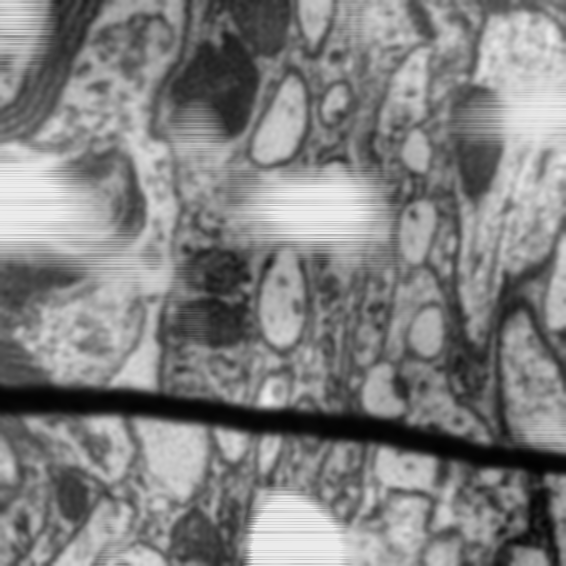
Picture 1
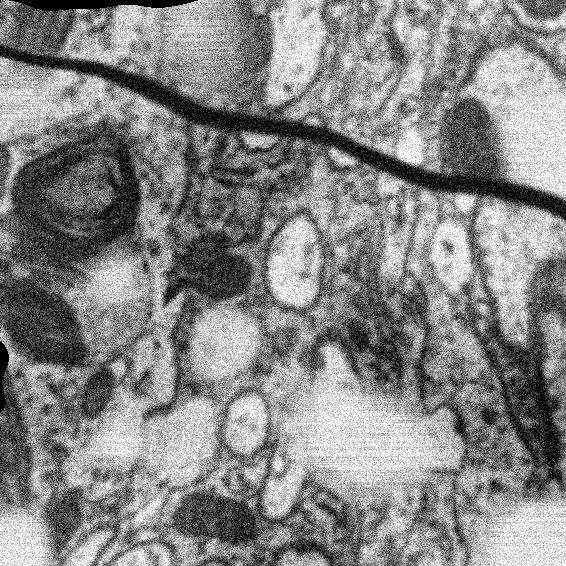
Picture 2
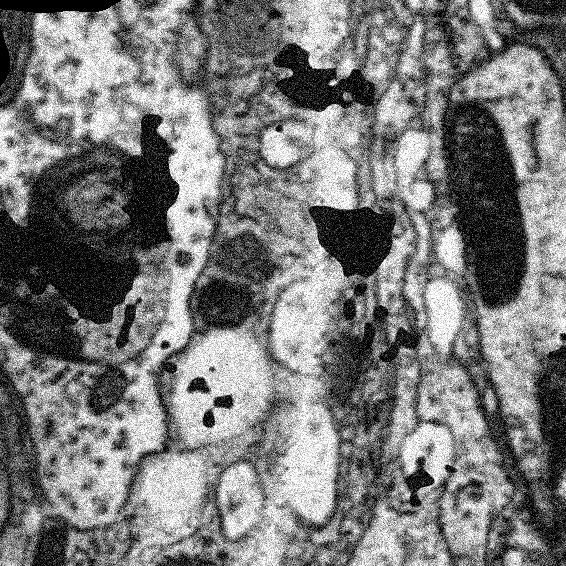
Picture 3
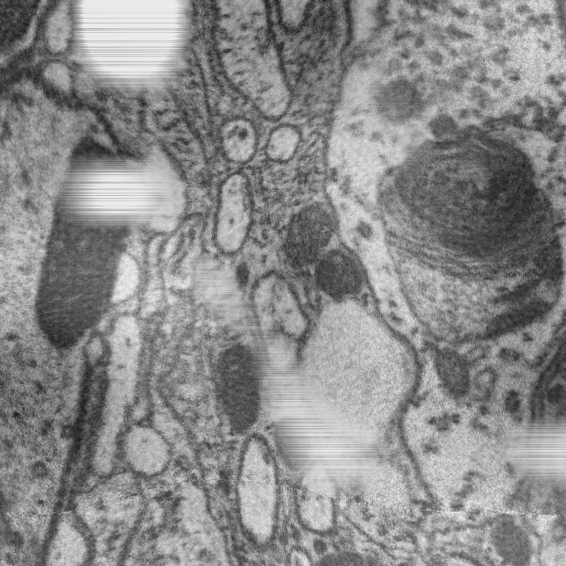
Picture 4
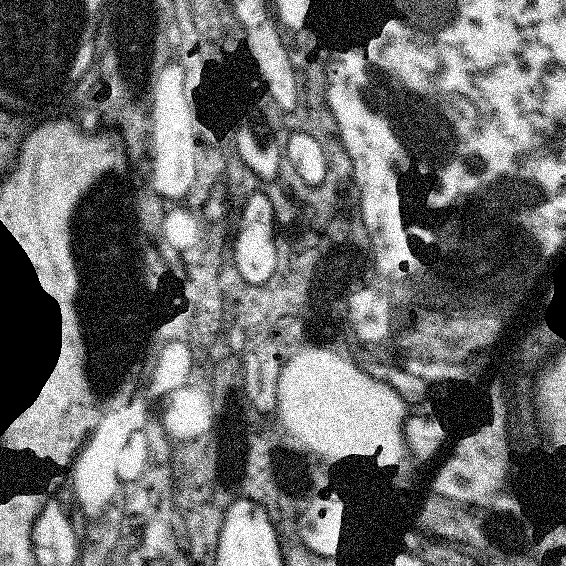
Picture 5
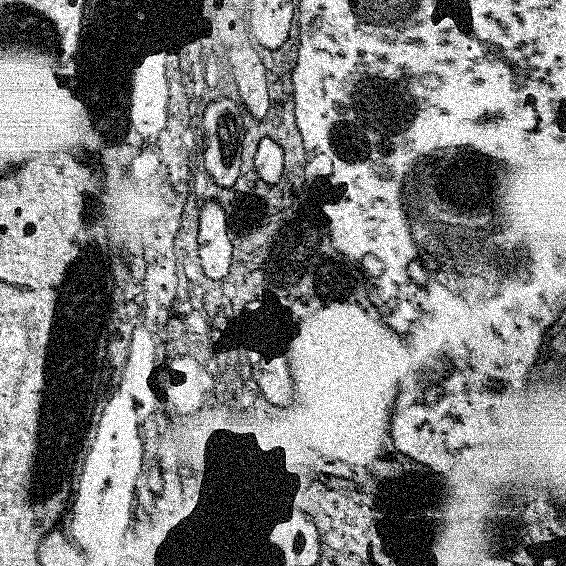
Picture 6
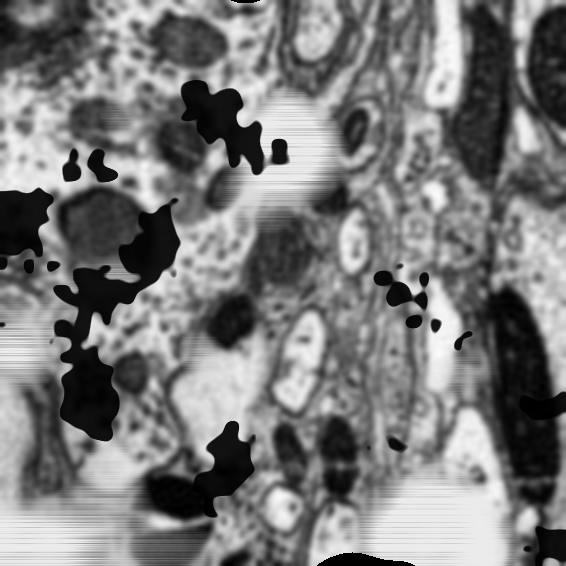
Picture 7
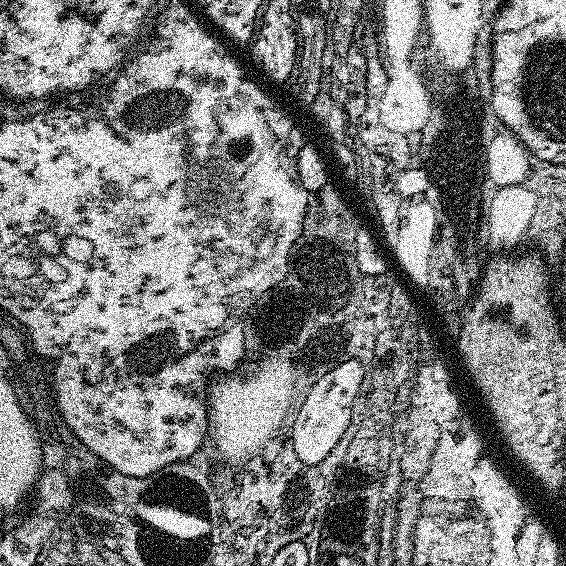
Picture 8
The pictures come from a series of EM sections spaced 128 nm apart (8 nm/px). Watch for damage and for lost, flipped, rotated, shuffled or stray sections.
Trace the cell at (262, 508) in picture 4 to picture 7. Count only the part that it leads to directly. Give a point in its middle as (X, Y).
(335, 545)

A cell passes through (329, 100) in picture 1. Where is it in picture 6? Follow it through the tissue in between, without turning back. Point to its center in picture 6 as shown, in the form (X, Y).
(222, 135)

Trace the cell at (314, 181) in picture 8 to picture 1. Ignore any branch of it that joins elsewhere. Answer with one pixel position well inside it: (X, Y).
(284, 125)

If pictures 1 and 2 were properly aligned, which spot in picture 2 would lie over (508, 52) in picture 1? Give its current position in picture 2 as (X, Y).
(488, 53)

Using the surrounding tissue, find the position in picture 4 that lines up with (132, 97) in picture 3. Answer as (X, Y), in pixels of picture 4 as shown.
(440, 76)

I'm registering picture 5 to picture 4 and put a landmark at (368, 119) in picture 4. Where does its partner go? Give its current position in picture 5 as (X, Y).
(398, 144)

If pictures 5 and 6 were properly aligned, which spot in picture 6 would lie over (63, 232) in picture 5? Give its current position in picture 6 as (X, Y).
(62, 197)

